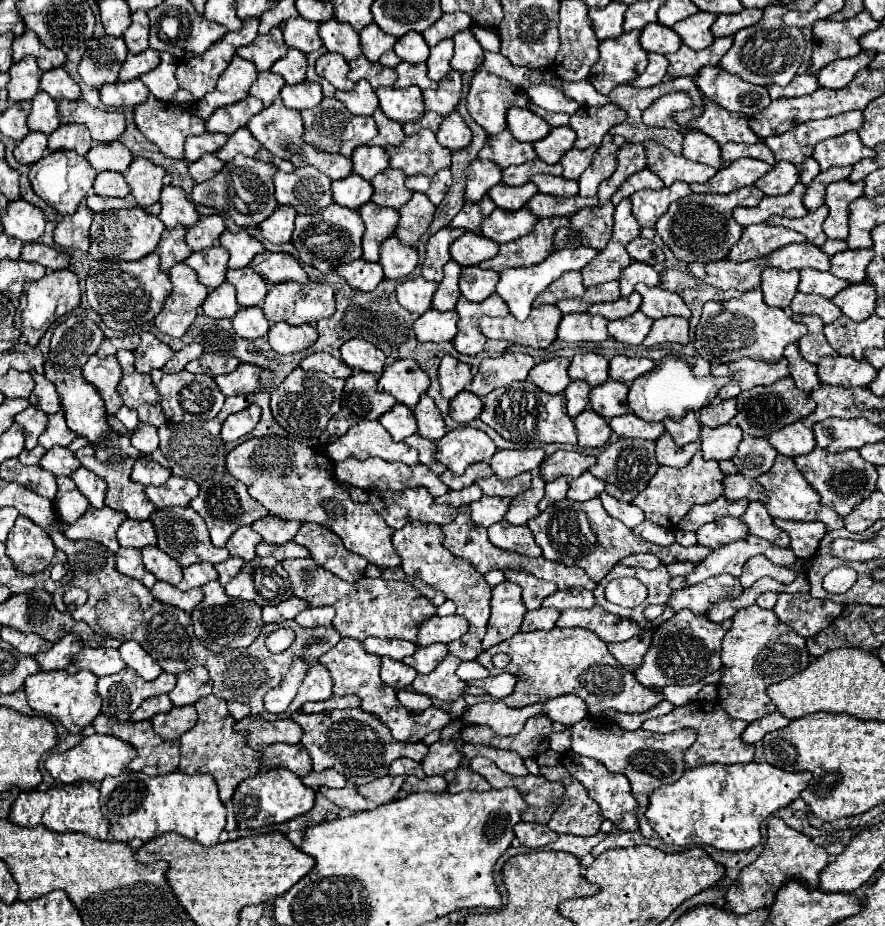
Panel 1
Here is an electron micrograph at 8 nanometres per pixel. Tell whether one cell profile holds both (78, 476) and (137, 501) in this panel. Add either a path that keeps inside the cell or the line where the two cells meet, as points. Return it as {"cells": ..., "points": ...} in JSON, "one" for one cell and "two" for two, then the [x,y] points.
{"cells":"two","points":[[81,466],[88,468],[90,471],[93,471],[94,473],[96,473],[97,476],[100,476],[107,483],[105,506]]}

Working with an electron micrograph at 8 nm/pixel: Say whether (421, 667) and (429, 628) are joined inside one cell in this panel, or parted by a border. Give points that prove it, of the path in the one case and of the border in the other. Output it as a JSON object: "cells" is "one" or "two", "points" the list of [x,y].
{"cells":"two","points":[[418,647],[430,646],[434,643],[443,643],[447,645]]}

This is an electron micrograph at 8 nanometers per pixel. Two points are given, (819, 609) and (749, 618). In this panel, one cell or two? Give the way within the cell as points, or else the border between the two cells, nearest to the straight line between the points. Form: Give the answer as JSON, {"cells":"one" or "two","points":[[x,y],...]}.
{"cells":"two","points":[[773,609],[775,614],[785,624],[788,624],[799,636],[803,636],[806,639]]}

